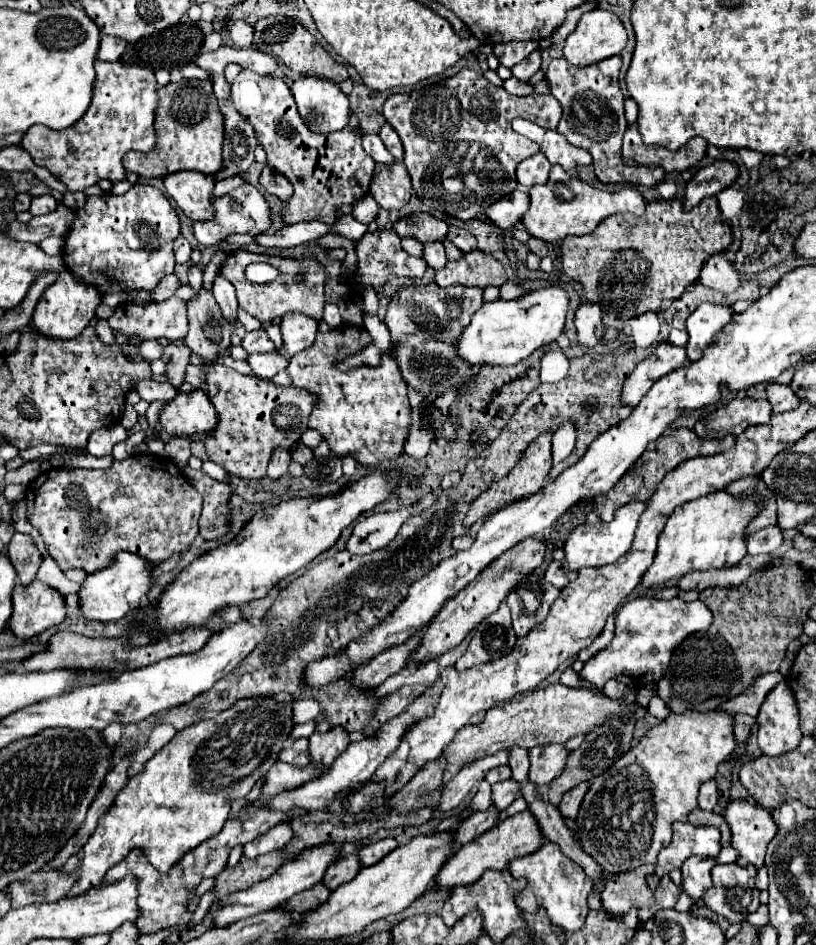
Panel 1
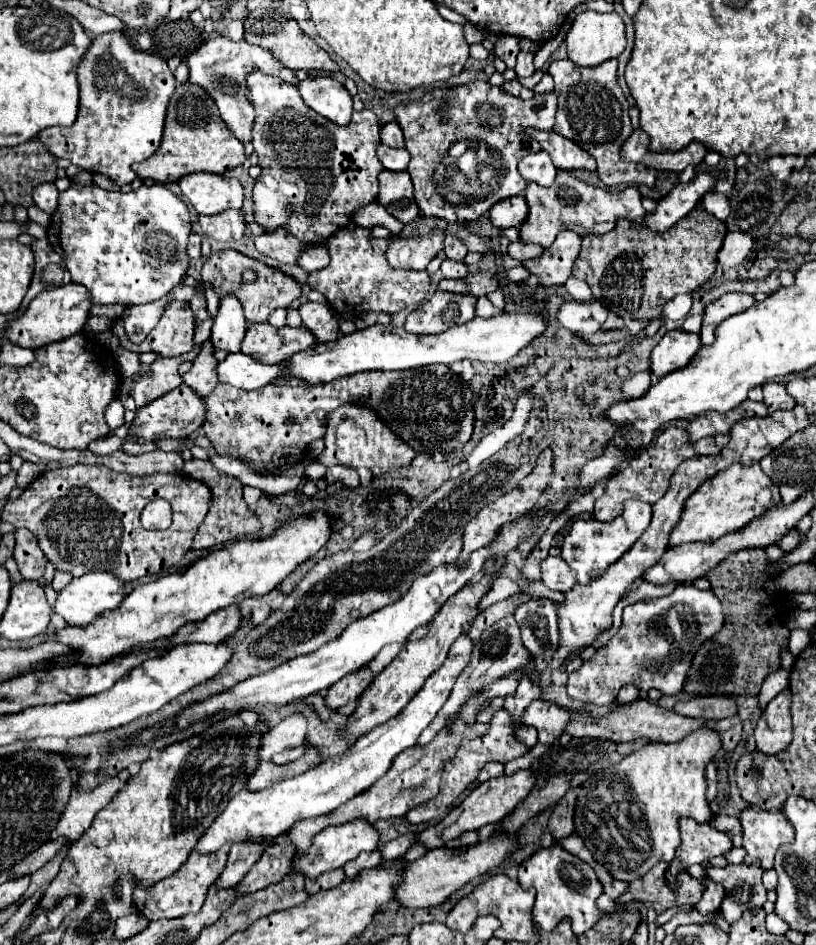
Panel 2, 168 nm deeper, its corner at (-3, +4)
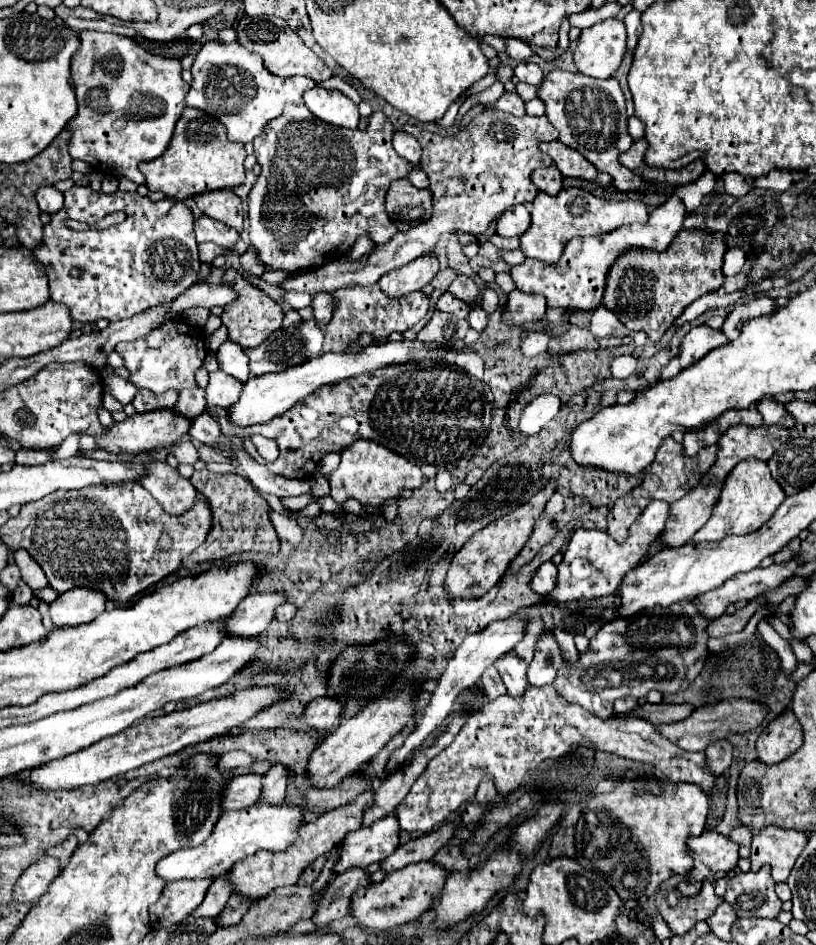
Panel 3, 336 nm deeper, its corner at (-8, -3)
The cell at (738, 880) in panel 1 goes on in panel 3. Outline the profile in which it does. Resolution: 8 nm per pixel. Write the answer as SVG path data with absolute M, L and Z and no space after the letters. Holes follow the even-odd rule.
M761 867L757 873L737 873L715 881L715 893L729 901L737 917L767 917L773 919L781 911L781 901L775 895L771 867Z

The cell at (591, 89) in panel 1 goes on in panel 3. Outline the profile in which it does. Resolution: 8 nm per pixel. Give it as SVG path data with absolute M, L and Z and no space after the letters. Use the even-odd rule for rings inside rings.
M551 71L549 75L545 75L537 95L545 103L545 115L549 123L559 131L559 141L579 151L599 171L609 173L613 177L615 189L639 191L643 185L647 185L643 177L635 177L635 173L623 167L617 159L627 147L631 147L633 139L627 131L625 95L615 77L591 79L587 75L571 71Z

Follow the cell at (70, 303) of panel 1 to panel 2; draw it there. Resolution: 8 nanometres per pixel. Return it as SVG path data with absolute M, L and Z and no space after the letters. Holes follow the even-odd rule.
M74 282L52 288L52 290L44 290L28 304L24 314L20 314L16 320L12 320L6 326L4 336L12 344L36 350L36 348L42 348L44 344L52 344L62 338L78 334L82 330L82 326L86 324L88 310L90 310L88 294L86 294L86 290L82 290L82 286L74 286Z

